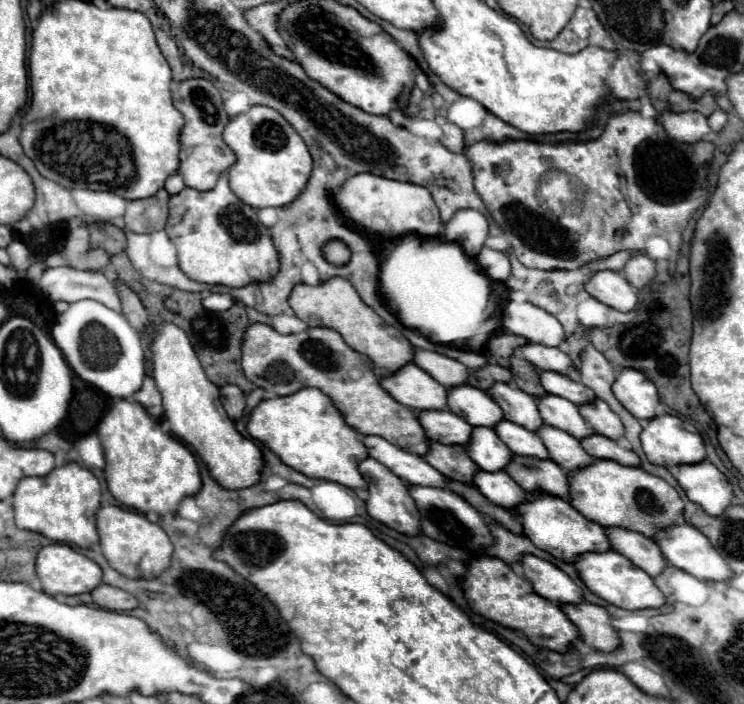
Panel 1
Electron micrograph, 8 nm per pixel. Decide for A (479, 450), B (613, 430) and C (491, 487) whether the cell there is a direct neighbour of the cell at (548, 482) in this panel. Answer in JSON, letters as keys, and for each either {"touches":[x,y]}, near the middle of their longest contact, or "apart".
{"A":{"touches":[508,462]},"B":"apart","C":{"touches":[515,481]}}

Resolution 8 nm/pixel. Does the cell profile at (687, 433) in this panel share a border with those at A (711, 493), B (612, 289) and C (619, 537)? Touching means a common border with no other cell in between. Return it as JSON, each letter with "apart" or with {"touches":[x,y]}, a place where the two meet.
{"A":{"touches":[690,463]},"B":"apart","C":"apart"}

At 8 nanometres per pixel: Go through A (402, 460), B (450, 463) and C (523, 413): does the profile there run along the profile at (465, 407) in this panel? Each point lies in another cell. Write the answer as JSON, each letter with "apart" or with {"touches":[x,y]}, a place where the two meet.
{"A":"apart","B":"apart","C":{"touches":[496,403]}}

